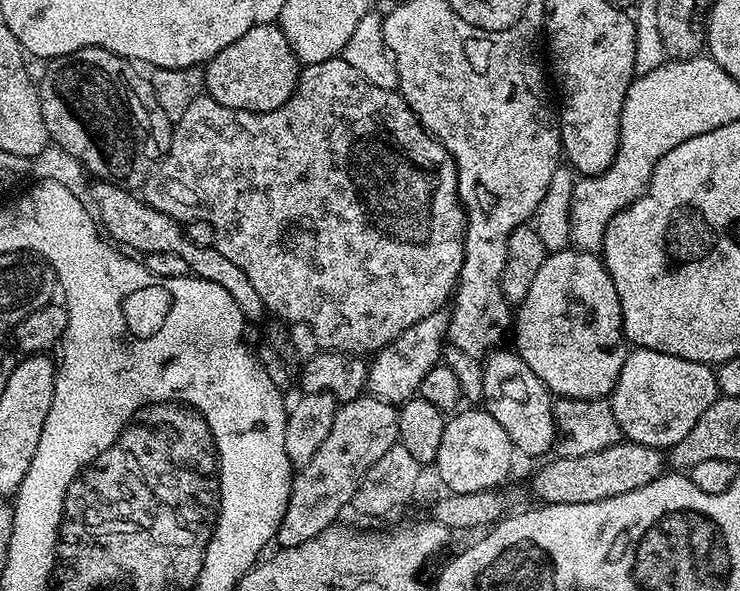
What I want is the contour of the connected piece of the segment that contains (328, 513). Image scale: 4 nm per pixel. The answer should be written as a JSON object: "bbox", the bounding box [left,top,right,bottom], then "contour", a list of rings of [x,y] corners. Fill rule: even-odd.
{"bbox":[275,394,397,548],"contour":[[[361,394],[337,407],[330,434],[326,434],[322,446],[318,446],[314,458],[293,475],[286,514],[282,514],[282,522],[276,531],[275,543],[280,548],[310,542],[310,538],[341,519],[340,511],[351,505],[366,470],[370,470],[370,466],[374,466],[390,446],[397,444],[397,411],[397,405],[371,394]]]}

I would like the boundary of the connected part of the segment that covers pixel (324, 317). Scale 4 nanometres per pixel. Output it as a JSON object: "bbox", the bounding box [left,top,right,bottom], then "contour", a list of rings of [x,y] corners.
{"bbox":[142,58,465,358],"contour":[[[343,58],[303,65],[294,94],[285,104],[278,106],[278,110],[247,112],[246,110],[234,110],[230,106],[222,106],[218,102],[214,102],[214,98],[207,94],[194,98],[194,102],[190,102],[190,107],[186,110],[186,114],[182,114],[182,118],[175,121],[172,129],[170,150],[167,156],[156,165],[152,175],[146,178],[142,189],[142,199],[154,210],[158,210],[167,216],[173,216],[174,219],[181,222],[193,220],[208,222],[213,227],[216,235],[214,246],[222,254],[226,254],[226,258],[230,258],[230,262],[234,262],[234,266],[246,270],[246,278],[250,278],[250,282],[254,285],[254,290],[258,290],[265,309],[269,313],[277,312],[280,315],[277,317],[281,321],[310,326],[310,330],[314,330],[314,338],[319,342],[321,349],[329,352],[347,352],[351,356],[359,356],[361,358],[379,352],[391,340],[397,340],[406,330],[410,330],[410,326],[414,326],[414,322],[418,322],[422,318],[430,318],[430,314],[441,311],[449,303],[462,268],[465,218],[464,205],[460,203],[460,197],[456,194],[456,163],[454,158],[443,148],[438,140],[433,138],[429,132],[424,131],[423,126],[418,122],[418,118],[410,110],[408,103],[400,97],[399,91],[382,90],[382,86],[374,86],[374,82],[366,82],[366,78],[362,78],[362,74],[358,74],[358,70],[354,70],[354,66],[350,66],[350,62],[346,62]]]}

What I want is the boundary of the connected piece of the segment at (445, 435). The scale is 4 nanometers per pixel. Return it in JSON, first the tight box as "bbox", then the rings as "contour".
{"bbox":[434,406,514,494],"contour":[[[472,406],[469,412],[457,411],[447,417],[442,430],[442,443],[438,445],[438,454],[434,471],[440,475],[449,493],[474,494],[485,492],[487,488],[499,489],[500,483],[512,472],[514,449],[510,434],[494,422],[491,414]]]}

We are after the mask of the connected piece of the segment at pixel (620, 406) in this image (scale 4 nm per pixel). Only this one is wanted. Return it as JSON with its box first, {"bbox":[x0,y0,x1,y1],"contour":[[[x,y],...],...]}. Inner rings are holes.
{"bbox":[610,348,717,450],"contour":[[[649,348],[629,351],[622,366],[622,374],[618,374],[618,382],[610,397],[614,418],[623,439],[661,450],[673,448],[682,442],[682,438],[690,434],[694,422],[698,422],[698,418],[710,410],[717,398],[713,365],[674,358]]]}

